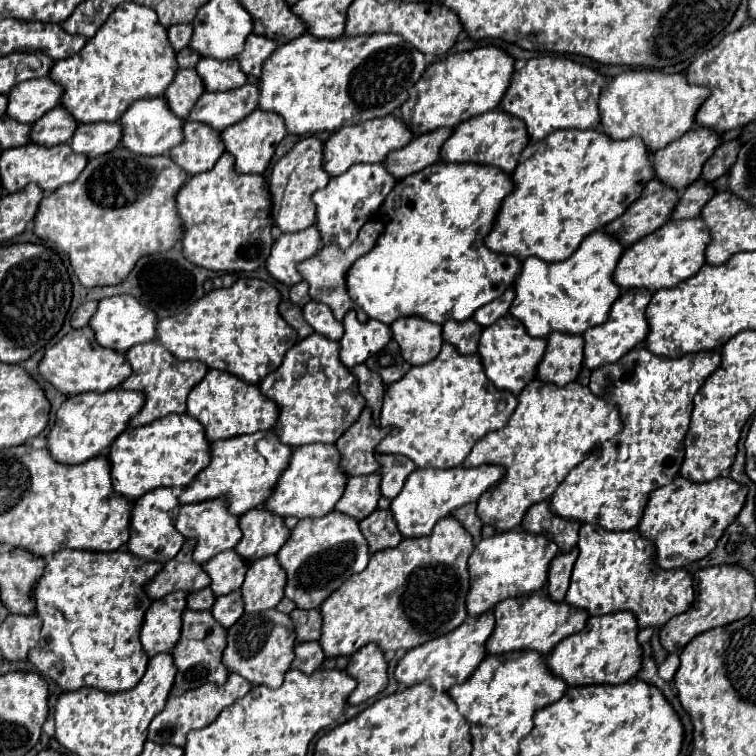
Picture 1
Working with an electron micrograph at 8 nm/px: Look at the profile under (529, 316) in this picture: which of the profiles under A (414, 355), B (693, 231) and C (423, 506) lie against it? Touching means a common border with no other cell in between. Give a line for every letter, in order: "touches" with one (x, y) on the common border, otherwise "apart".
A: apart
B: touches (613, 271)
C: apart

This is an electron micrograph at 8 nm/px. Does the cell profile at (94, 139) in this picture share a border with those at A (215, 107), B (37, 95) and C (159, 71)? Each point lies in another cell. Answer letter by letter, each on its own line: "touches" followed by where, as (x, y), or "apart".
A: apart
B: apart
C: touches (98, 122)

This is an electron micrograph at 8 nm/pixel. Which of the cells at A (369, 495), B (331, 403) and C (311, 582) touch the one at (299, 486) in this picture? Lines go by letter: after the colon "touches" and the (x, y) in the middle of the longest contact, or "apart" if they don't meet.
A: touches (341, 495)
B: touches (314, 443)
C: touches (316, 516)

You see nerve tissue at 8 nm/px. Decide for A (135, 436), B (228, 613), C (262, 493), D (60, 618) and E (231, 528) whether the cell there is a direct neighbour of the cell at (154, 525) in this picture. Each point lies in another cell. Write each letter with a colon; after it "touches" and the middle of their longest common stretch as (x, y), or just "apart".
A: touches (158, 486)
B: apart
C: touches (179, 496)
D: touches (141, 558)
E: touches (175, 525)

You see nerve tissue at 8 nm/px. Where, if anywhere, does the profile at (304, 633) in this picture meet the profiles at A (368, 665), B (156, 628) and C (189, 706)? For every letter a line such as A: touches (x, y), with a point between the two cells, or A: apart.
A: apart
B: apart
C: apart

